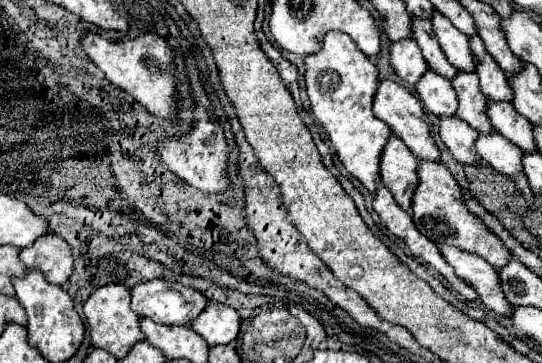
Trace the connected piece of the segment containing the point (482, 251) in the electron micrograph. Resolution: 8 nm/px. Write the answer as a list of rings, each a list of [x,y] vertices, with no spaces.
[[[419,161],[417,163],[417,177],[419,177],[419,183],[413,193],[411,211],[413,211],[415,227],[425,237],[429,237],[435,243],[447,243],[447,245],[459,247],[467,253],[479,255],[485,261],[489,261],[495,269],[501,269],[511,259],[511,253],[505,249],[501,239],[495,233],[491,233],[483,225],[481,219],[477,219],[475,215],[471,215],[467,211],[463,197],[461,197],[461,189],[459,189],[455,177],[451,175],[451,171],[443,163]]]

